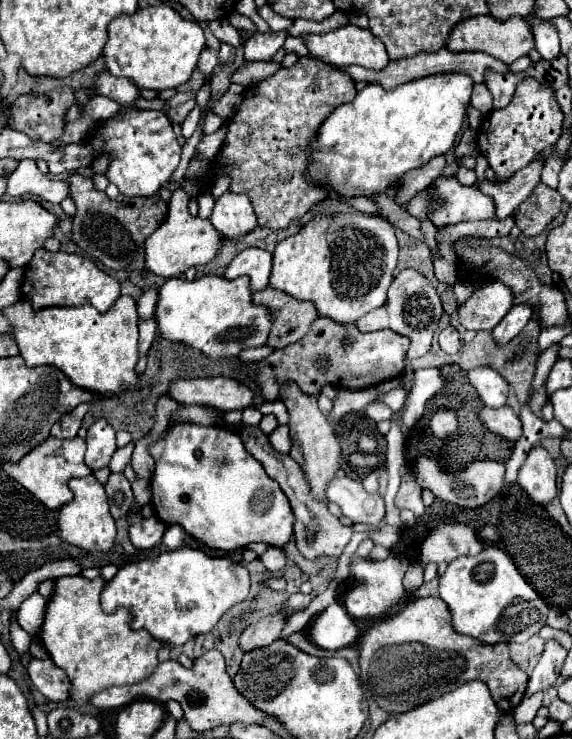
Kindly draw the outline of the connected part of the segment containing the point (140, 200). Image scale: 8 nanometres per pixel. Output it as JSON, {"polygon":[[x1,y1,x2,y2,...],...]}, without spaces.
{"polygon":[[70,175,70,197,76,203,76,215,72,225,72,243,94,261,100,261,104,267,114,269,118,273,146,273,144,261,144,241,150,233,154,233,168,215,168,203,154,197,126,197,120,195,118,201,108,199,106,193,96,191,90,177]]}

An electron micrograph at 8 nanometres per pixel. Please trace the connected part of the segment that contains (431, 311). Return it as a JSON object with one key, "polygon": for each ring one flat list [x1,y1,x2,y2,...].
{"polygon":[[404,269,390,285,388,289,388,299,380,309,374,309,372,313,364,315,362,319,356,321,356,327,360,331,378,331,378,329,392,329,400,335,410,337,410,349,407,351,406,367,402,374,402,379,406,383,406,389,412,383,412,375,415,369,412,367,411,360,416,357,424,357,430,351,430,343,434,337,434,331,438,327,438,321,442,317,444,309,442,309,442,301,436,293,436,289,428,283,428,279,424,275,420,275,414,269]]}

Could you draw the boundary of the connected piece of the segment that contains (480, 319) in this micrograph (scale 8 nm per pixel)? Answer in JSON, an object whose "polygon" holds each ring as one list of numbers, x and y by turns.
{"polygon":[[488,281,460,307,460,323,466,329,494,329,514,305,512,289,502,281]]}

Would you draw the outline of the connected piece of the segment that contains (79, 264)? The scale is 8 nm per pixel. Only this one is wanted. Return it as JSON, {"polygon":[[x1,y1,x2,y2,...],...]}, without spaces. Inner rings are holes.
{"polygon":[[38,249,28,269,24,271,22,297,28,297,34,309,78,307,78,305,90,303,100,313,106,313,120,297,120,283,108,273,100,271,88,257,76,255,76,253,64,253,64,251,52,253,48,249]]}

